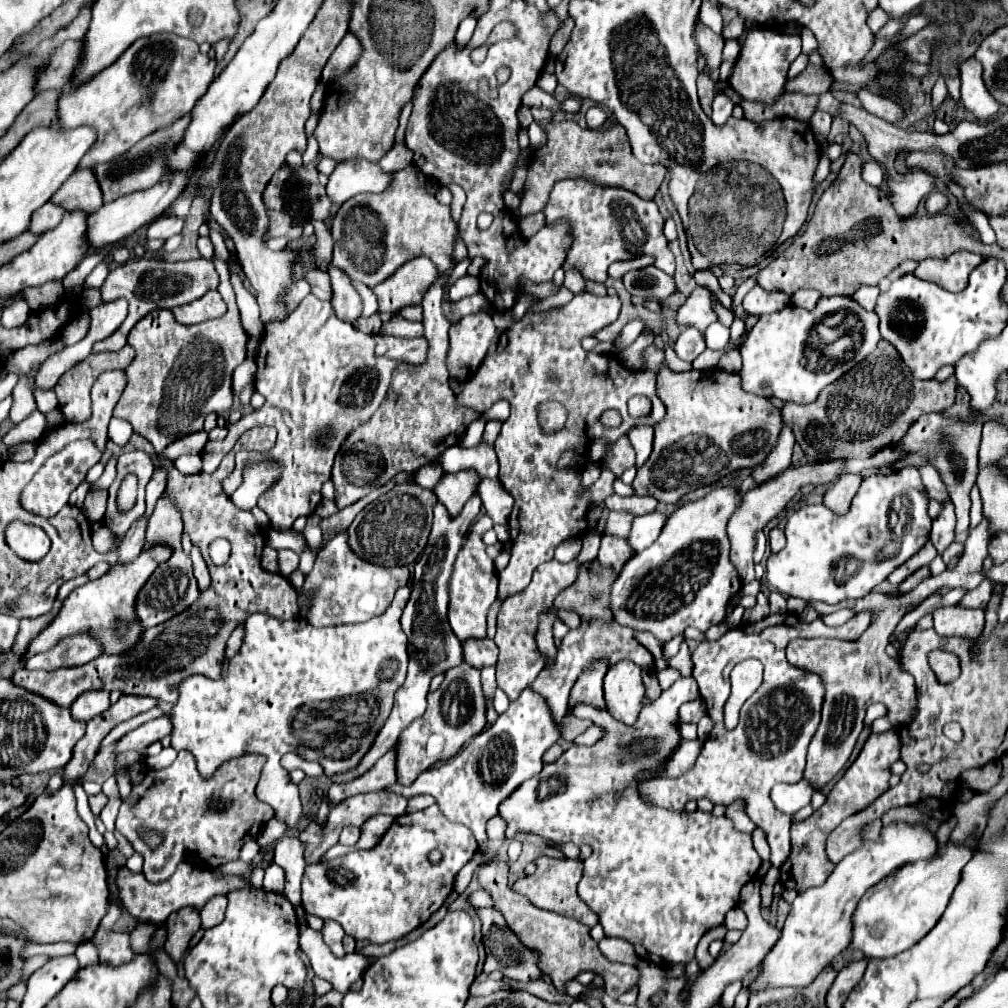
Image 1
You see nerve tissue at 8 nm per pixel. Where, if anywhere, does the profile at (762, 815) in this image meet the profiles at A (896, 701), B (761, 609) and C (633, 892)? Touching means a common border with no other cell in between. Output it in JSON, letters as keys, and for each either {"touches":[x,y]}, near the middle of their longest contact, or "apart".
{"A":{"touches":[821,702]},"B":{"touches":[756,621]},"C":{"touches":[652,803]}}

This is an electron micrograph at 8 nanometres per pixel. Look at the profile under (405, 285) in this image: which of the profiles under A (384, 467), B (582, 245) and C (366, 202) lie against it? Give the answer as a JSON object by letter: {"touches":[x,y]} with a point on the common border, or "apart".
{"A":{"touches":[429,288]},"B":"apart","C":{"touches":[408,262]}}

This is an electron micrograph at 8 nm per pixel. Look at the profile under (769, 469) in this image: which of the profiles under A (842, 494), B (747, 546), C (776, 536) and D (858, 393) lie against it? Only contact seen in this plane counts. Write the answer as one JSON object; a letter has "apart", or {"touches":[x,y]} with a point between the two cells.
{"A":"apart","B":{"touches":[774,475]},"C":"apart","D":{"touches":[791,431]}}

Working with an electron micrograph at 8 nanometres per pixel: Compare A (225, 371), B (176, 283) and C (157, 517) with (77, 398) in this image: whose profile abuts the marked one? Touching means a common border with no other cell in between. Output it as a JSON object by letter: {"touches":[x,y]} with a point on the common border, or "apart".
{"A":{"touches":[134,354]},"B":{"touches":[109,350]},"C":"apart"}

